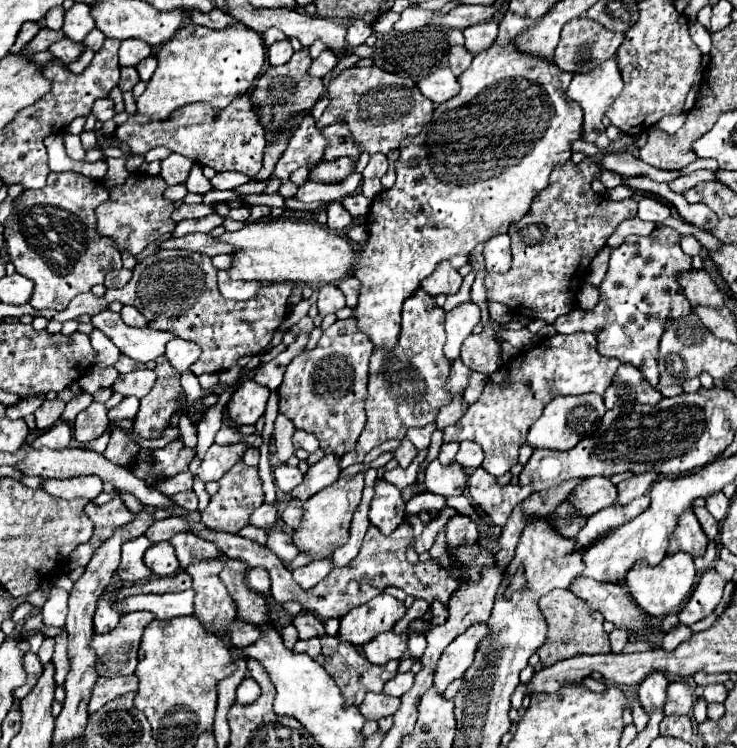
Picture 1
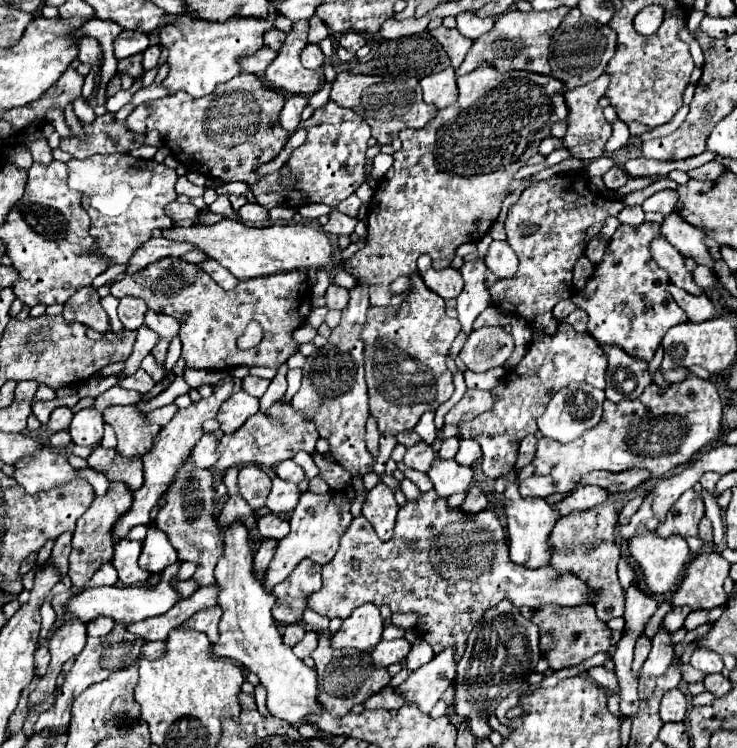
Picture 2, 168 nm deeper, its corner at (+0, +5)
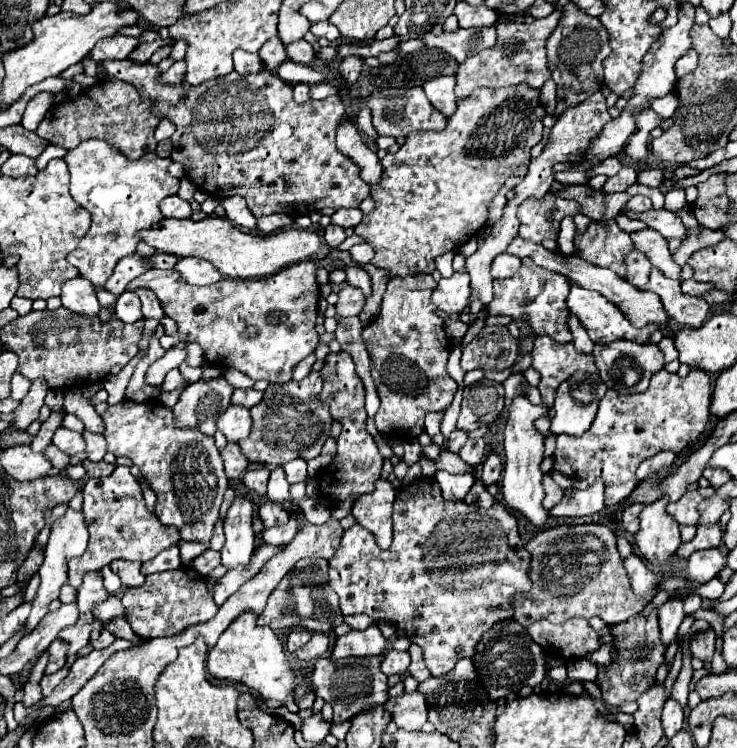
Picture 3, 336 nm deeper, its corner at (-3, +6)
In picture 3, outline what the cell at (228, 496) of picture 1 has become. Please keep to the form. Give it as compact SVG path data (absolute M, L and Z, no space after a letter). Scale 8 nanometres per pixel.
M267 467L247 471L245 477L243 477L243 483L247 485L247 489L251 489L257 495L265 495L267 493L267 481L269 481L269 469Z

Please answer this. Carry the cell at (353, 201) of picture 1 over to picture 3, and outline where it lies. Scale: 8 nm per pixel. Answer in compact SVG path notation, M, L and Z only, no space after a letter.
M339 209L339 211L335 211L331 215L331 223L347 229L347 227L359 225L361 223L361 217L363 217L361 209Z

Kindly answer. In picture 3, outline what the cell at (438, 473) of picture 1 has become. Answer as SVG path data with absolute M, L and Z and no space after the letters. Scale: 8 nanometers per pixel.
M437 471L435 479L441 485L445 501L463 501L475 483L473 475L449 475L447 471Z

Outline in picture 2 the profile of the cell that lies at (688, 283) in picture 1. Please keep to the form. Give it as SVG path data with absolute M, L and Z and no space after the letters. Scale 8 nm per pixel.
M664 238L654 240L650 246L650 252L652 252L652 258L658 262L658 266L668 270L674 286L680 286L682 290L686 290L688 294L694 294L694 296L700 296L704 292L702 288L696 286L692 272L686 270L682 254L668 240L664 240Z

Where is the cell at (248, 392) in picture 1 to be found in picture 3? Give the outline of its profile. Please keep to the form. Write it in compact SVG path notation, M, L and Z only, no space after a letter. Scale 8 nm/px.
M229 405L223 415L217 419L217 429L227 437L227 441L241 441L251 433L251 415L249 409L241 405Z

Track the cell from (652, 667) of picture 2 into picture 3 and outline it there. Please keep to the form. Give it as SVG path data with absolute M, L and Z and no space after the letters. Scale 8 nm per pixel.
M669 597L659 607L659 627L661 627L661 637L663 637L665 645L669 645L673 641L673 637L677 635L677 629L679 629L679 625L681 625L683 619L685 619L683 599Z

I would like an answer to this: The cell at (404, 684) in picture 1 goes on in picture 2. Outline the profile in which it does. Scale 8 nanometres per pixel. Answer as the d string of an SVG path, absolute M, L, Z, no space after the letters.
M386 686L384 690L380 690L380 694L374 694L372 698L368 698L368 702L364 702L366 708L384 708L384 710L398 710L404 704L406 704L404 698L400 698L400 694L396 694L392 686Z

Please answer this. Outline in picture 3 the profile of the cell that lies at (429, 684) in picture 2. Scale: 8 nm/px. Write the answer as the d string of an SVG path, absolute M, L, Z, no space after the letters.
M403 693L395 699L389 699L383 707L391 713L393 723L405 731L419 731L427 721L427 703L425 695L421 693Z

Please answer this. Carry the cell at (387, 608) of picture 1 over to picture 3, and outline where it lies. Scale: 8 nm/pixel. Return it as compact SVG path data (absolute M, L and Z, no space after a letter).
M373 625L365 631L349 631L347 635L339 637L331 657L335 657L335 661L343 659L343 657L373 657L373 655L381 655L387 647L385 637L381 635L379 627Z

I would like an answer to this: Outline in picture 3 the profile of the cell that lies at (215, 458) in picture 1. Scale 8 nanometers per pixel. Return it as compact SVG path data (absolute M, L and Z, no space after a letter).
M317 371L309 373L303 381L269 385L263 391L263 401L251 409L251 415L253 415L251 435L239 441L243 455L249 461L261 463L267 467L281 467L287 461L297 457L305 461L315 459L321 453L321 447L327 441L331 433L331 423L333 423L333 417L327 405L319 401L321 387L323 387L323 381Z

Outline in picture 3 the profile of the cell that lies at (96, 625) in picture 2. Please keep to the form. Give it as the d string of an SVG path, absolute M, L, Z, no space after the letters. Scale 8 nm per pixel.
M97 629L91 633L91 645L93 649L105 649L115 641L115 637L107 629Z

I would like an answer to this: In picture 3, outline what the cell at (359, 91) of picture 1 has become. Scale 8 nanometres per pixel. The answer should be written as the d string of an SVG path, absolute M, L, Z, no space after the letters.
M387 87L381 91L375 91L369 99L363 99L357 103L359 107L369 107L373 115L373 127L379 135L393 135L393 137L405 137L411 131L439 131L445 127L447 119L429 103L421 87Z

